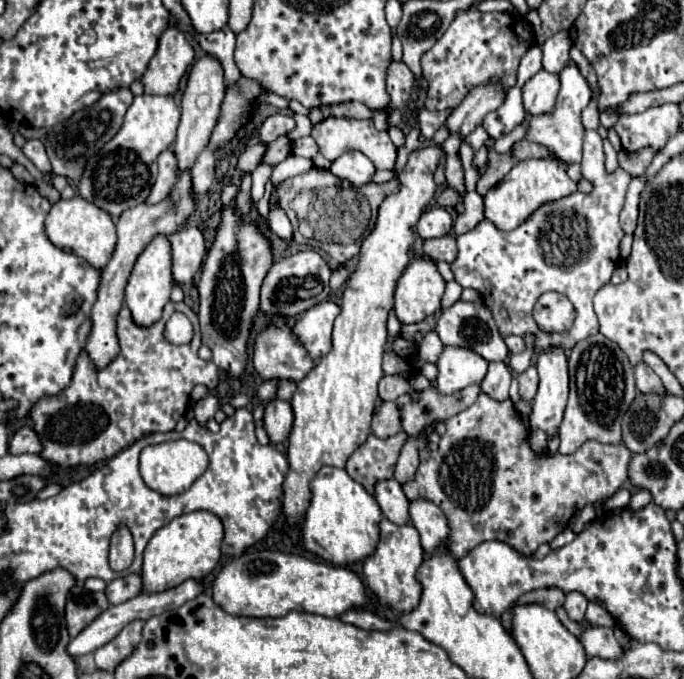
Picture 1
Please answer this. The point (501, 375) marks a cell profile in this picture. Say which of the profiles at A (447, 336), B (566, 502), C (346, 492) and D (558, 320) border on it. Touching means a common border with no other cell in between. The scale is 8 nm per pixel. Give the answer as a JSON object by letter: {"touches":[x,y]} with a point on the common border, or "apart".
{"A":{"touches":[497,361]},"B":{"touches":[494,398]},"C":"apart","D":"apart"}

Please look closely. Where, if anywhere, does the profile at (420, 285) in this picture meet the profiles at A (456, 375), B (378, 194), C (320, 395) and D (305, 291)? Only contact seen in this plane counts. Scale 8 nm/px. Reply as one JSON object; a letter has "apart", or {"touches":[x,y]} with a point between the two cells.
{"A":"apart","B":"apart","C":{"touches":[397,281]},"D":"apart"}

